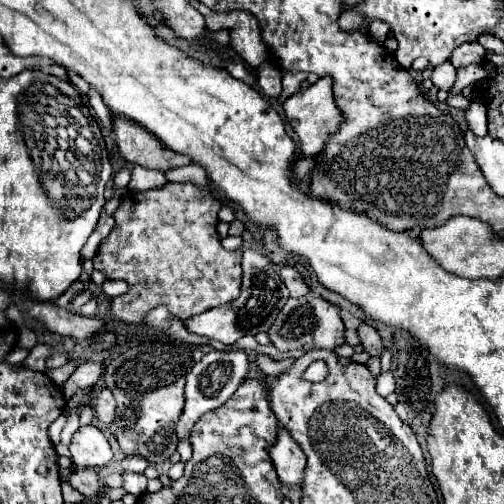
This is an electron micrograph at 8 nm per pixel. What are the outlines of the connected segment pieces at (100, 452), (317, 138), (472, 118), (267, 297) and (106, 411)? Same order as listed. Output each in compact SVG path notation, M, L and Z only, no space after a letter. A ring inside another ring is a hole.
M81 426L73 434L69 450L71 450L71 460L77 468L105 466L113 458L107 438L95 426Z
M329 76L327 78L319 78L315 84L311 84L307 90L303 92L297 92L293 94L291 98L285 100L283 104L283 110L285 110L285 116L289 120L289 124L293 126L295 134L299 136L299 154L301 156L315 156L323 146L325 142L329 140L329 136L339 128L341 124L341 114L339 114L339 108L337 104L333 104L333 90L331 90L331 80Z
M473 100L471 108L465 112L465 120L475 136L488 134L487 104L481 100Z
M247 248L243 252L243 286L241 286L241 296L225 306L219 308L211 308L203 314L197 314L189 320L183 322L183 326L197 336L207 336L211 340L219 340L227 346L235 344L239 338L247 336L247 334L259 334L259 332L267 332L269 326L273 324L273 320L277 318L277 312L283 308L283 304L287 302L289 292L285 288L285 284L279 278L279 270L269 262L267 256L259 254L257 250Z
M103 388L99 394L97 394L97 402L95 402L95 414L101 422L105 424L111 424L115 420L115 408L117 408L117 402L113 398L113 394Z

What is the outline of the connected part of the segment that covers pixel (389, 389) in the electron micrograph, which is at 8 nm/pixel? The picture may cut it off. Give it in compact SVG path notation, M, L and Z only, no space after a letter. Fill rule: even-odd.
M381 372L377 376L377 392L381 396L387 396L387 394L393 394L395 392L395 380L393 380L393 374L391 372Z

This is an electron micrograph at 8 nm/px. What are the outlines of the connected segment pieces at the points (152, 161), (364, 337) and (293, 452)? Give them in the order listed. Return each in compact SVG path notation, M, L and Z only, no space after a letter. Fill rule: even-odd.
M113 114L113 134L121 158L125 158L131 164L139 164L143 168L161 172L167 172L175 166L191 164L189 156L165 148L165 144L157 136L153 136L151 132L147 132L145 128L141 128L133 120L127 120L121 114Z
M365 322L359 324L359 328L357 328L357 336L359 336L361 346L365 348L367 354L371 354L371 356L379 356L379 354L383 352L381 336L377 334L377 330L375 330L373 326L369 326L369 324L365 324Z
M279 426L277 440L275 440L273 448L269 450L269 456L271 456L271 462L275 466L279 480L283 484L301 486L307 458L303 454L303 450L299 448L299 444L293 440L293 436L283 426Z

